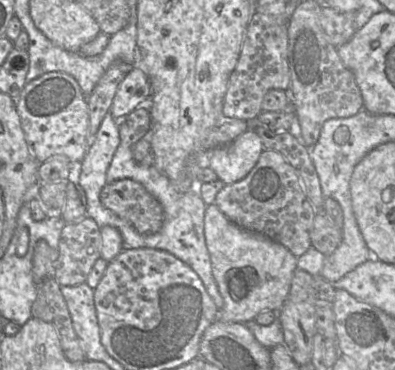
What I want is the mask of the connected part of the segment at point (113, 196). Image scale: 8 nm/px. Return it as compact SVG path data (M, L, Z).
M122 179L106 184L100 192L100 201L141 235L155 234L163 225L162 205L134 180Z

